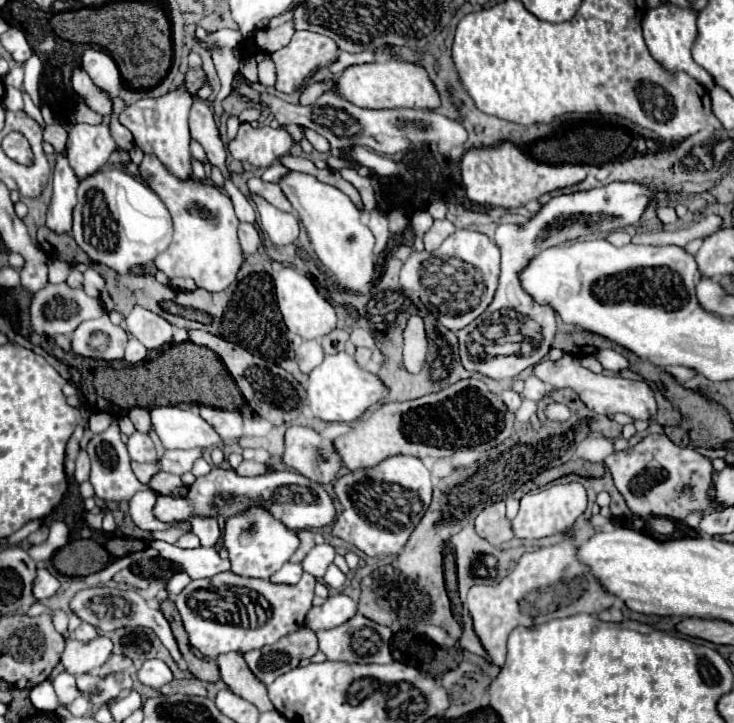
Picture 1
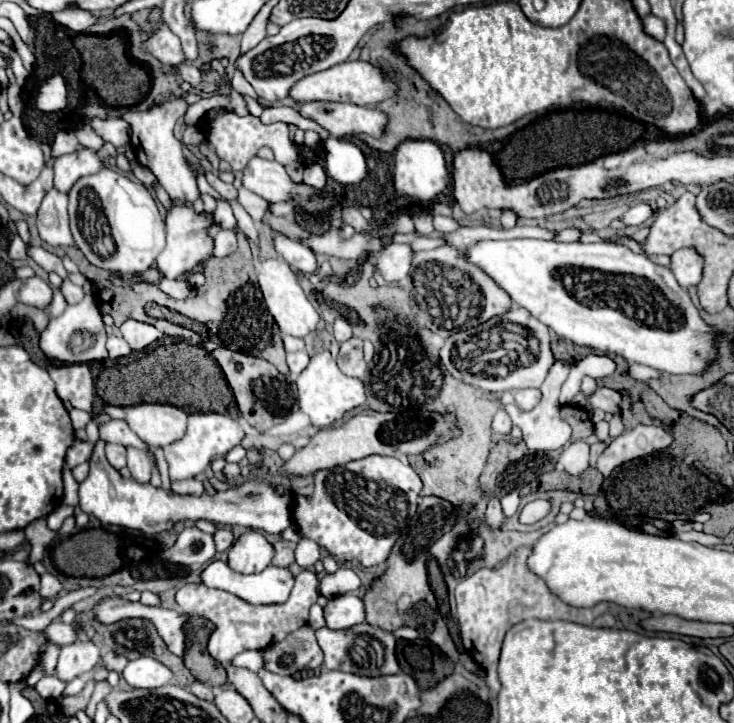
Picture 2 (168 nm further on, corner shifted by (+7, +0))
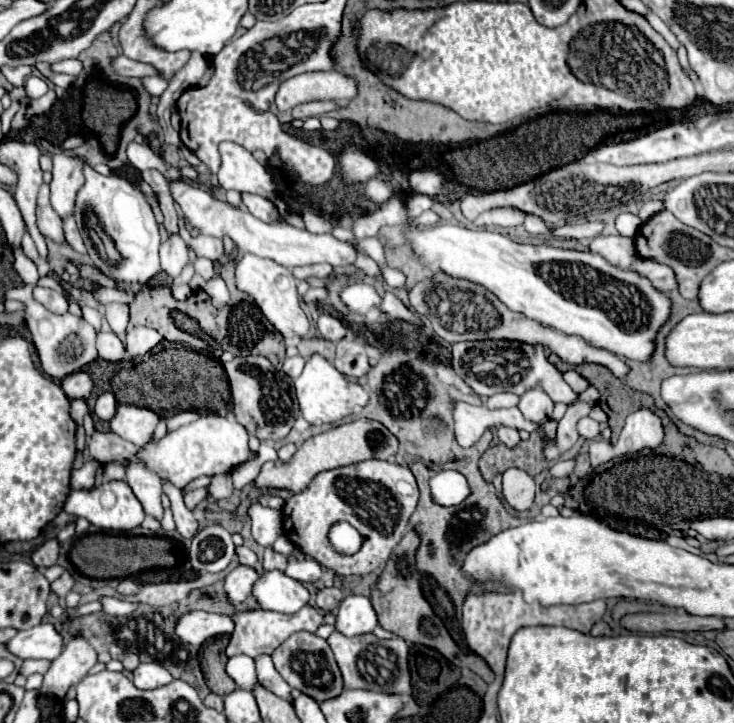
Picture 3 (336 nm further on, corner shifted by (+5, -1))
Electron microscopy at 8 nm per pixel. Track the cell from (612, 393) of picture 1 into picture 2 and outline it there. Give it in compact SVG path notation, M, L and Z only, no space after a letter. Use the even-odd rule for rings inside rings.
M598 388L592 396L586 398L592 408L600 408L610 414L620 414L620 394L610 388Z

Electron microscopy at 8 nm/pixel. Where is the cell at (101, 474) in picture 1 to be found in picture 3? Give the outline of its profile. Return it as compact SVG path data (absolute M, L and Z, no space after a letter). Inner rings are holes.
M108 481L88 491L86 489L70 491L64 511L76 517L86 517L92 525L100 529L114 529L114 531L130 531L134 527L140 527L146 517L142 503L134 497L134 491L130 489L130 485L126 485L126 481Z

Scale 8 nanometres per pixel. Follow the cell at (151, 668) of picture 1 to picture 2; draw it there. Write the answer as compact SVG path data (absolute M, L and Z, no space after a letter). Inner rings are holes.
M148 656L132 660L122 674L132 688L160 688L172 680L170 668Z

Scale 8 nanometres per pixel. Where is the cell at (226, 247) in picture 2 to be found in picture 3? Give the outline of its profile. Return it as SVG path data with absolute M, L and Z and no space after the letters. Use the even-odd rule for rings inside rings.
M180 221L180 235L186 241L186 245L196 251L198 257L206 257L206 259L216 263L218 257L224 253L222 239L218 239L218 237L196 237L196 239L192 239L190 231L186 229L186 221Z

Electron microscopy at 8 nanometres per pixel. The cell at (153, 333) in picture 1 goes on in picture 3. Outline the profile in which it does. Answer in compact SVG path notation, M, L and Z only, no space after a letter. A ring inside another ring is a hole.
M134 327L126 335L126 351L132 357L138 357L138 355L148 353L160 341L162 341L162 335L156 329L150 329L150 327Z

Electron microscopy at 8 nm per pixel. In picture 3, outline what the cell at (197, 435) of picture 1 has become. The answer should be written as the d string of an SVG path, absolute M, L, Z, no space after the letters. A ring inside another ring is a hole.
M118 405L118 411L110 421L110 429L122 439L142 447L152 441L154 429L160 421L162 417L152 409L136 407L136 405Z

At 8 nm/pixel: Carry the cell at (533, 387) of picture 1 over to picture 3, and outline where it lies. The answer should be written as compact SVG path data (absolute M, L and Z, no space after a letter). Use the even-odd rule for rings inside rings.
M538 387L526 391L518 403L518 409L522 411L522 415L528 421L536 421L536 423L544 423L546 417L550 415L552 407L554 407L554 401Z

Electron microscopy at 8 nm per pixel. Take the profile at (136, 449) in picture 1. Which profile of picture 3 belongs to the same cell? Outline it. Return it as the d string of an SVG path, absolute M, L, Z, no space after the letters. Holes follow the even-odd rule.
M130 461L128 471L126 471L126 483L132 487L134 495L142 503L144 511L148 515L154 515L156 519L162 519L162 505L160 505L160 495L162 495L162 481L160 477L142 465L142 461Z

